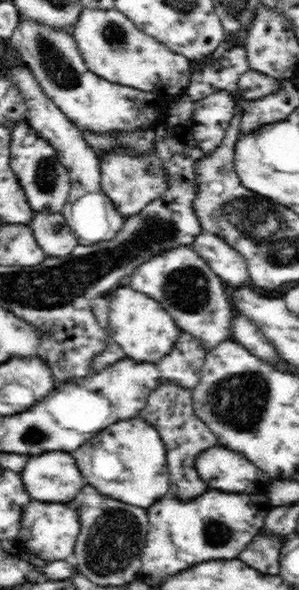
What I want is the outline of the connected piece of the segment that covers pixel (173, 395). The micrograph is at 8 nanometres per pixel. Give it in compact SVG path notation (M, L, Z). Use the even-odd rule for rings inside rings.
M162 381L148 397L146 407L139 413L139 417L146 419L152 423L152 426L159 431L160 437L164 442L166 448L168 469L170 472L169 479L169 494L173 497L180 497L180 499L196 499L194 495L202 495L207 492L209 488L206 482L196 469L196 457L198 453L216 447L219 445L219 439L212 429L208 427L204 419L200 419L192 407L192 391L178 387L173 383Z

